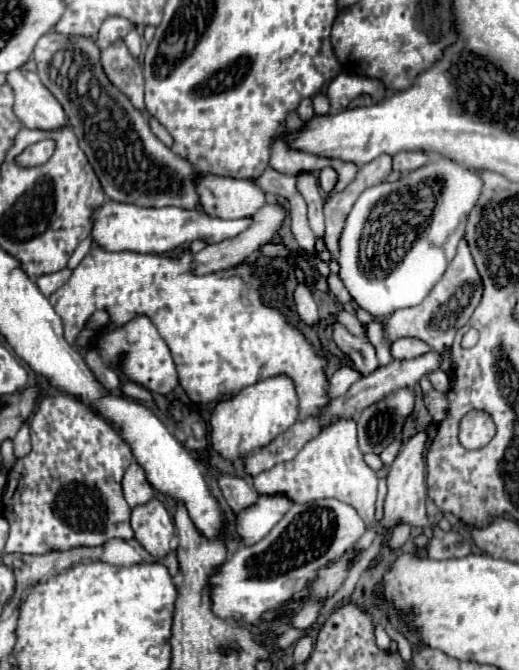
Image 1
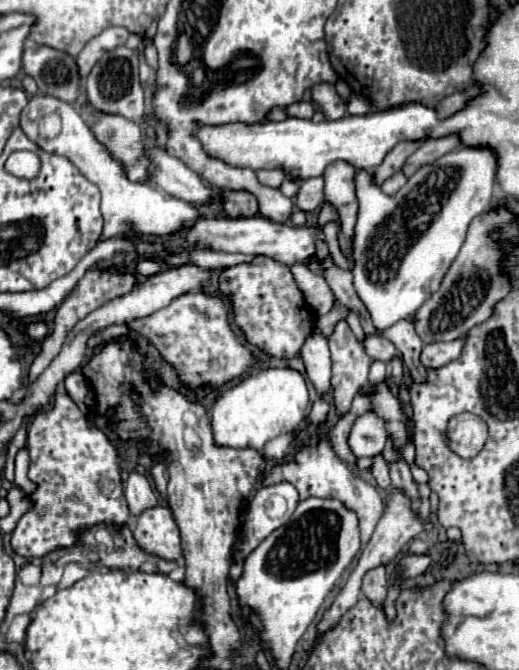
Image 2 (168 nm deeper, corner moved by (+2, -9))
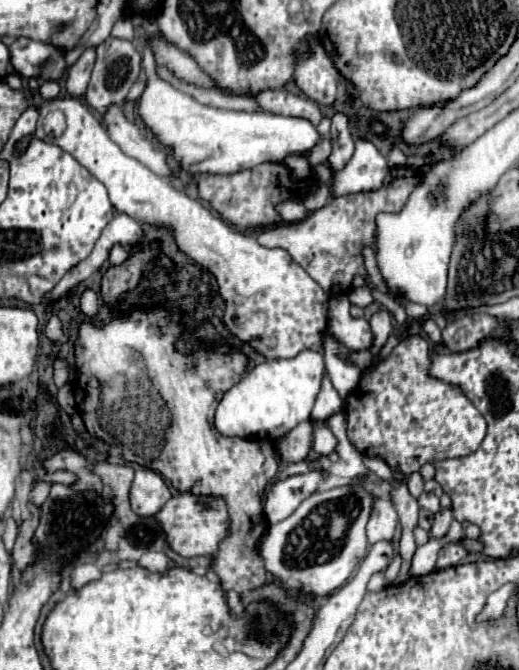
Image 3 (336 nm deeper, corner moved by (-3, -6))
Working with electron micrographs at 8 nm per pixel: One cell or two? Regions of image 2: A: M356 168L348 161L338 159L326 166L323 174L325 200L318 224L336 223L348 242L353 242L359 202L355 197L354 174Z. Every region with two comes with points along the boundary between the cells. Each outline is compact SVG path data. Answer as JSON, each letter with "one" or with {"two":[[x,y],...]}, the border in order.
{"A":{"two":[[324,200],[328,200],[337,209],[340,228]]}}

